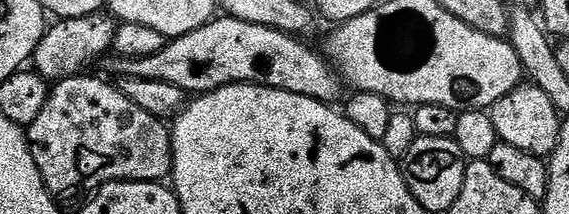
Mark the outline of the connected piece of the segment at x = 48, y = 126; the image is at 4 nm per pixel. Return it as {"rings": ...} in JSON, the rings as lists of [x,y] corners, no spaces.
{"rings":[[[80,73],[60,79],[50,88],[45,109],[37,113],[37,121],[26,128],[33,161],[41,169],[41,177],[56,197],[70,191],[98,192],[104,183],[157,183],[171,173],[171,132],[164,120],[145,113],[133,105],[118,86],[110,87],[103,79],[94,79],[91,73]]]}

